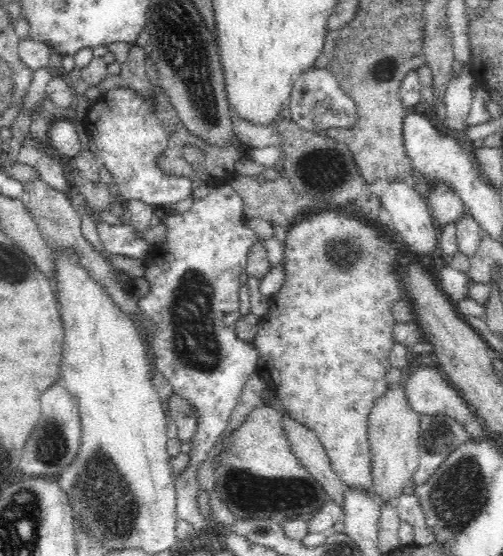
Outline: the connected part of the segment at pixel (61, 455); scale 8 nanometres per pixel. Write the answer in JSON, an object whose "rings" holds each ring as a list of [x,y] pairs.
{"rings":[[[59,378],[49,390],[41,394],[41,414],[43,418],[37,422],[35,430],[27,440],[23,450],[21,468],[29,476],[47,476],[61,474],[71,461],[75,460],[80,448],[81,418],[79,418],[78,403],[65,386],[65,380]]]}

